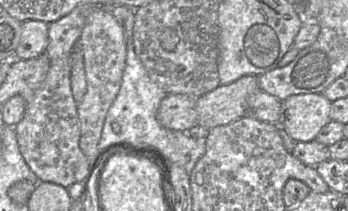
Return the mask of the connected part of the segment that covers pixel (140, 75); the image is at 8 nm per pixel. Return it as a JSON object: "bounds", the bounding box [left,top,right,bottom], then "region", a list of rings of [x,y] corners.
{"bounds":[98,40,206,175],"region":[[[127,40],[126,64],[119,92],[107,111],[98,150],[115,143],[135,145],[158,153],[167,161],[182,166],[190,175],[206,151],[205,135],[191,136],[184,131],[163,127],[156,118],[161,101],[167,93],[149,77],[144,65],[134,51],[134,40]]]}

